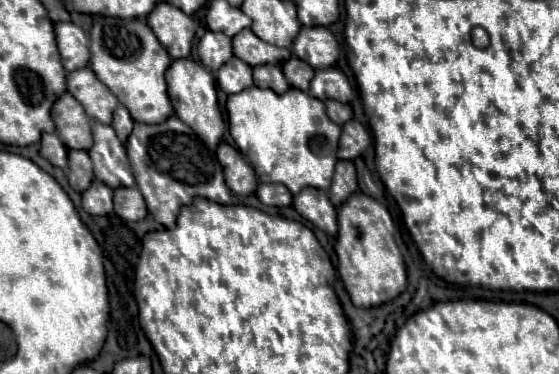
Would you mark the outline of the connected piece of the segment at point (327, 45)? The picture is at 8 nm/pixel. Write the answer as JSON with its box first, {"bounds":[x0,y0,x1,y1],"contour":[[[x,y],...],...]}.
{"bounds":[292,27,338,69],"contour":[[[302,27],[292,51],[314,69],[332,67],[338,59],[338,43],[328,27]]]}

